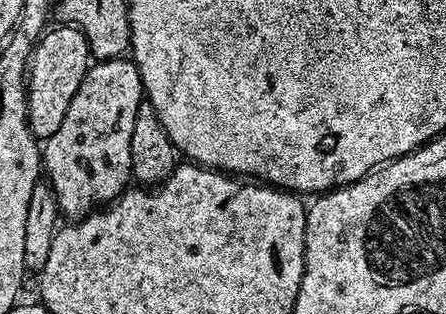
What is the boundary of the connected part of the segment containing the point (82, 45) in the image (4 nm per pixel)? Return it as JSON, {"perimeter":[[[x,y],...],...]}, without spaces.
{"perimeter":[[[52,25],[36,42],[27,67],[27,119],[36,139],[46,140],[61,128],[61,120],[65,120],[65,112],[69,112],[91,61],[89,44],[76,26]]]}

